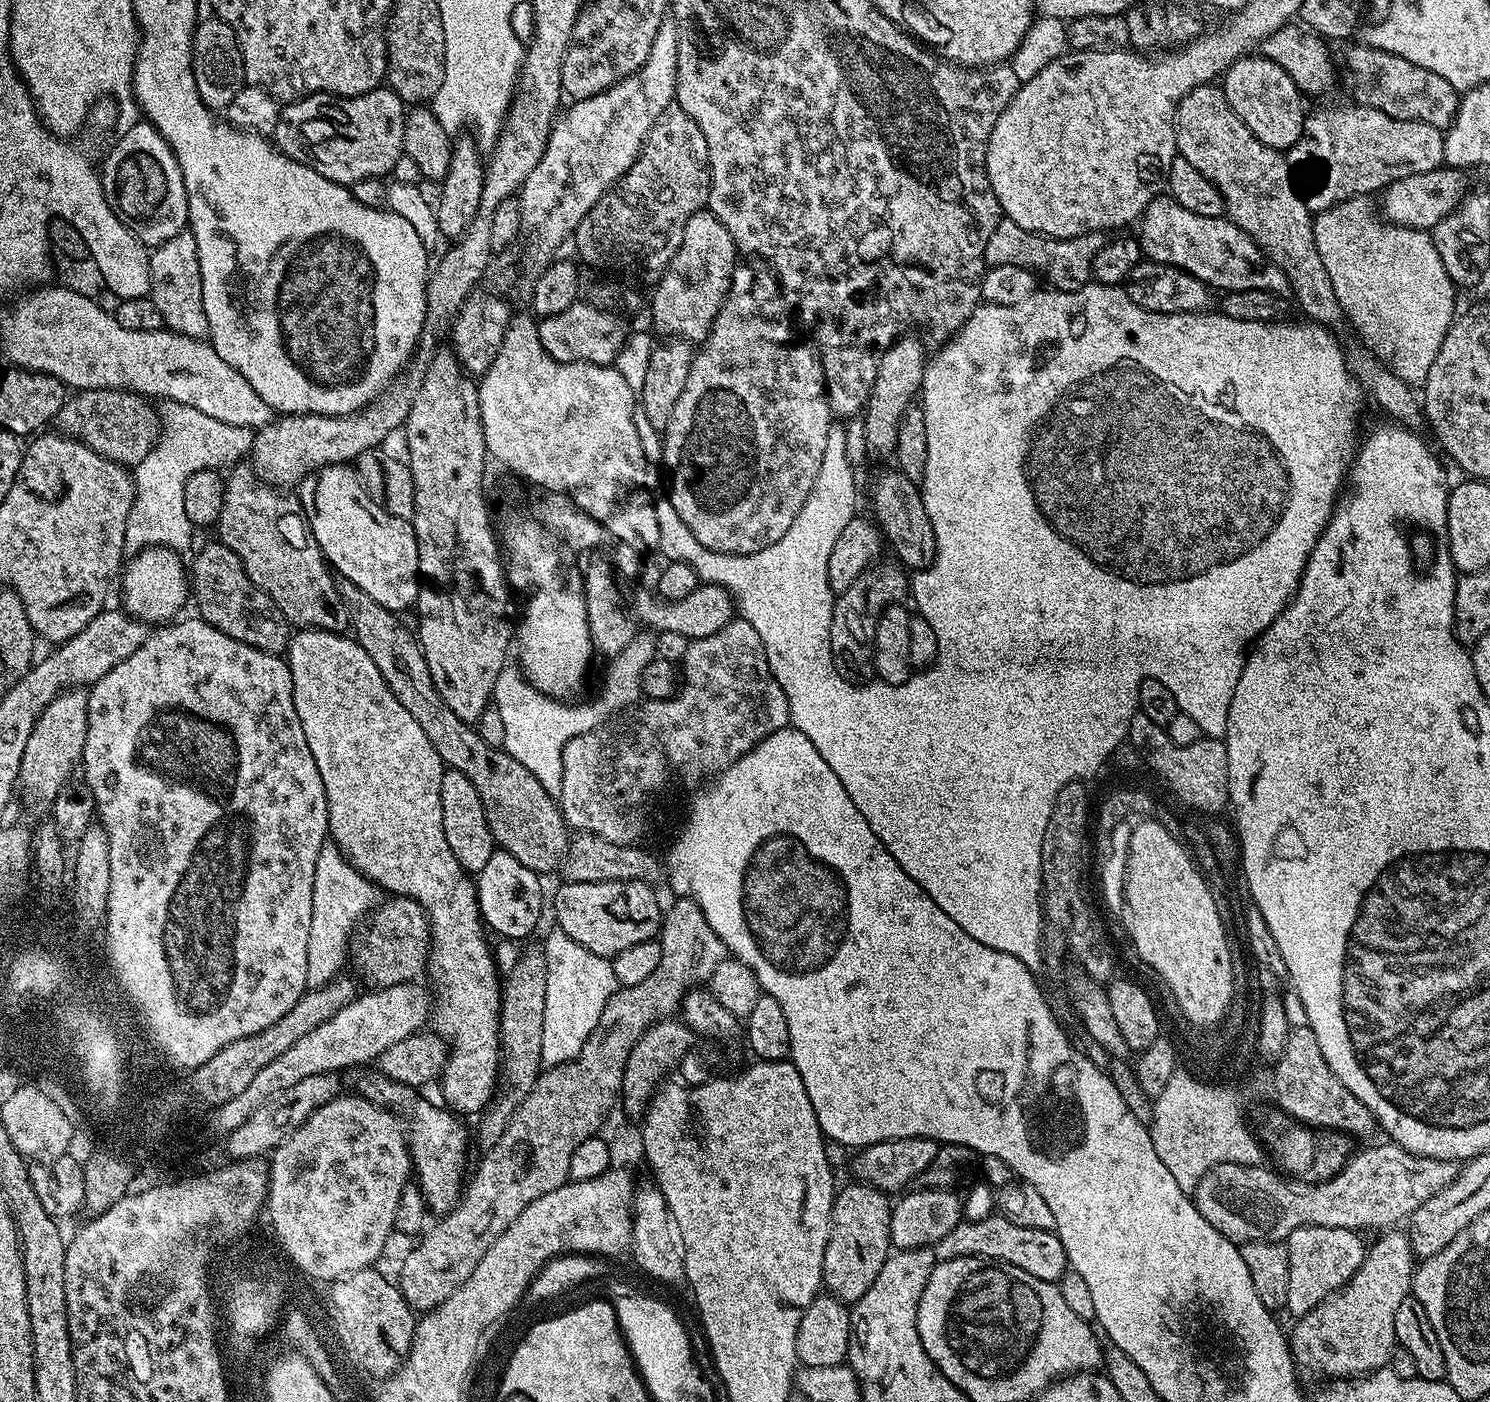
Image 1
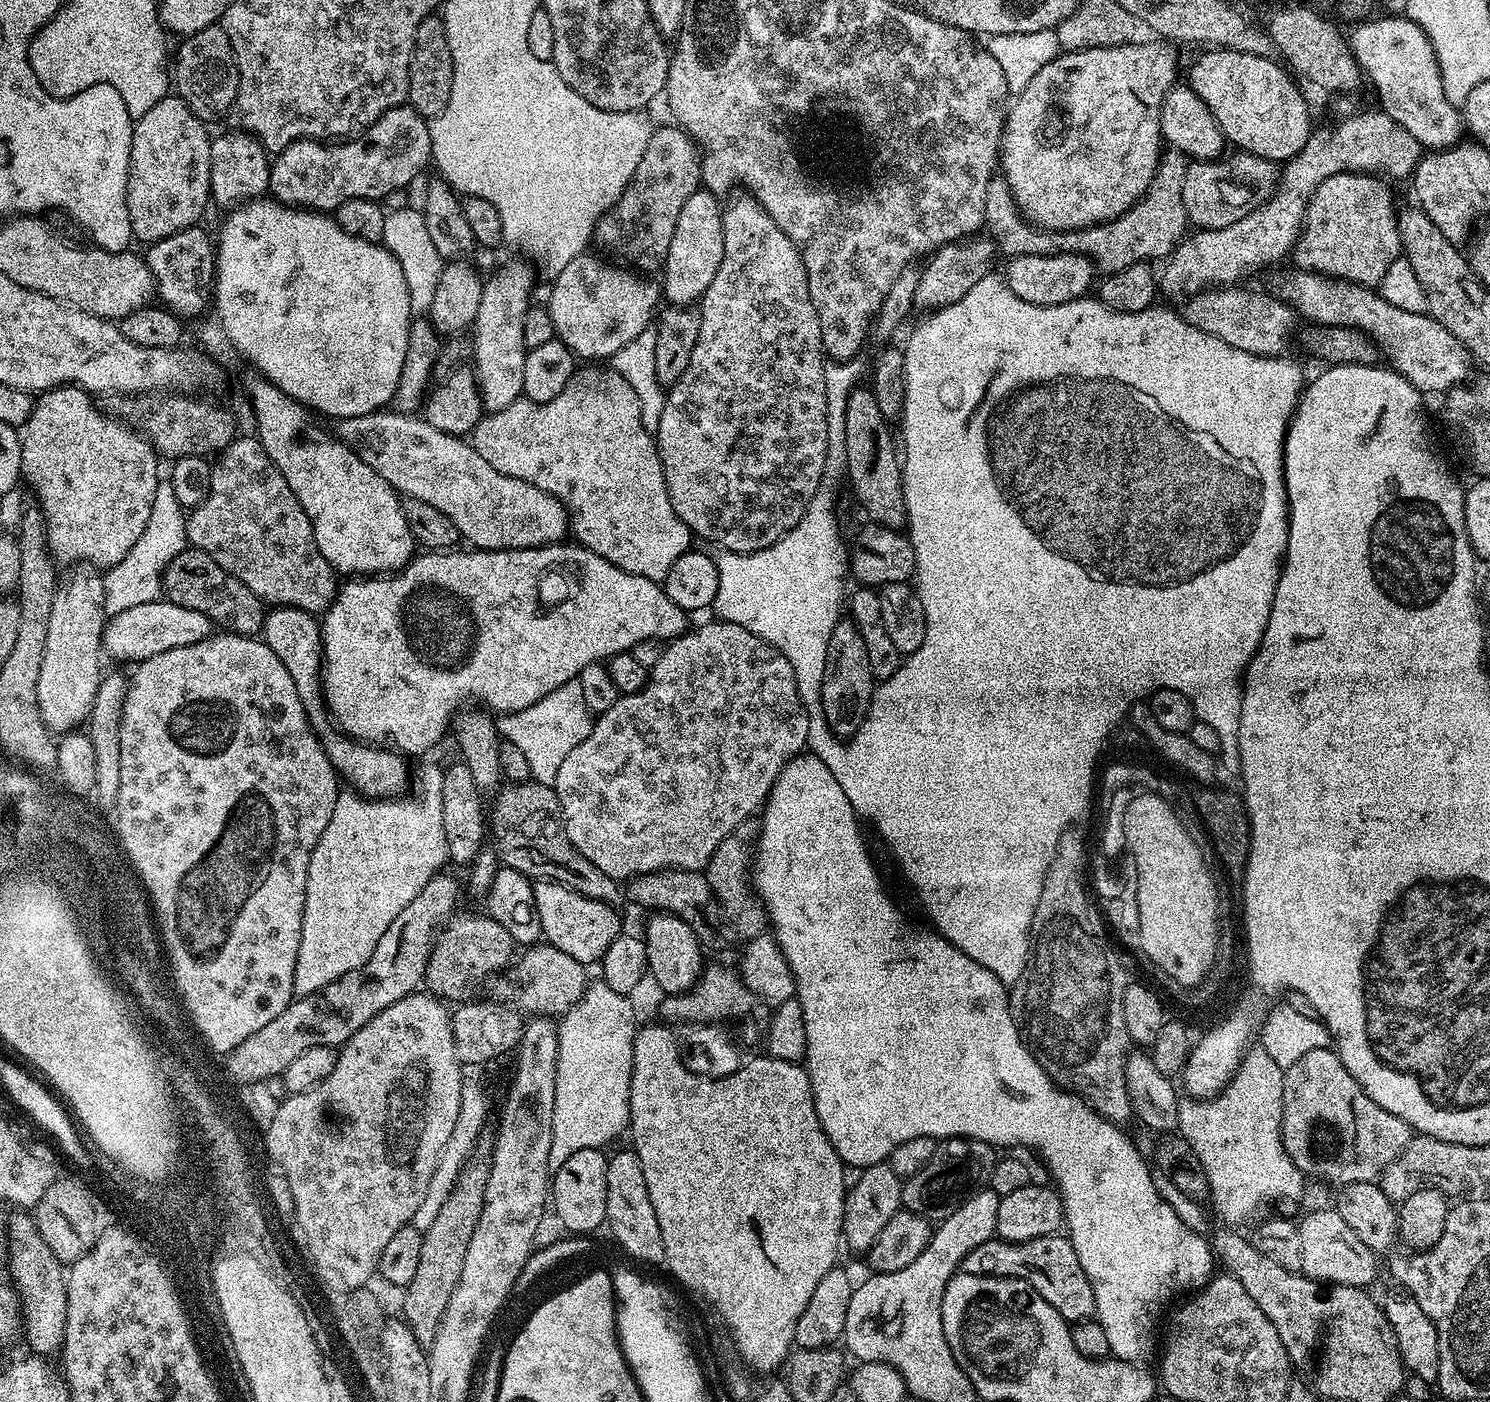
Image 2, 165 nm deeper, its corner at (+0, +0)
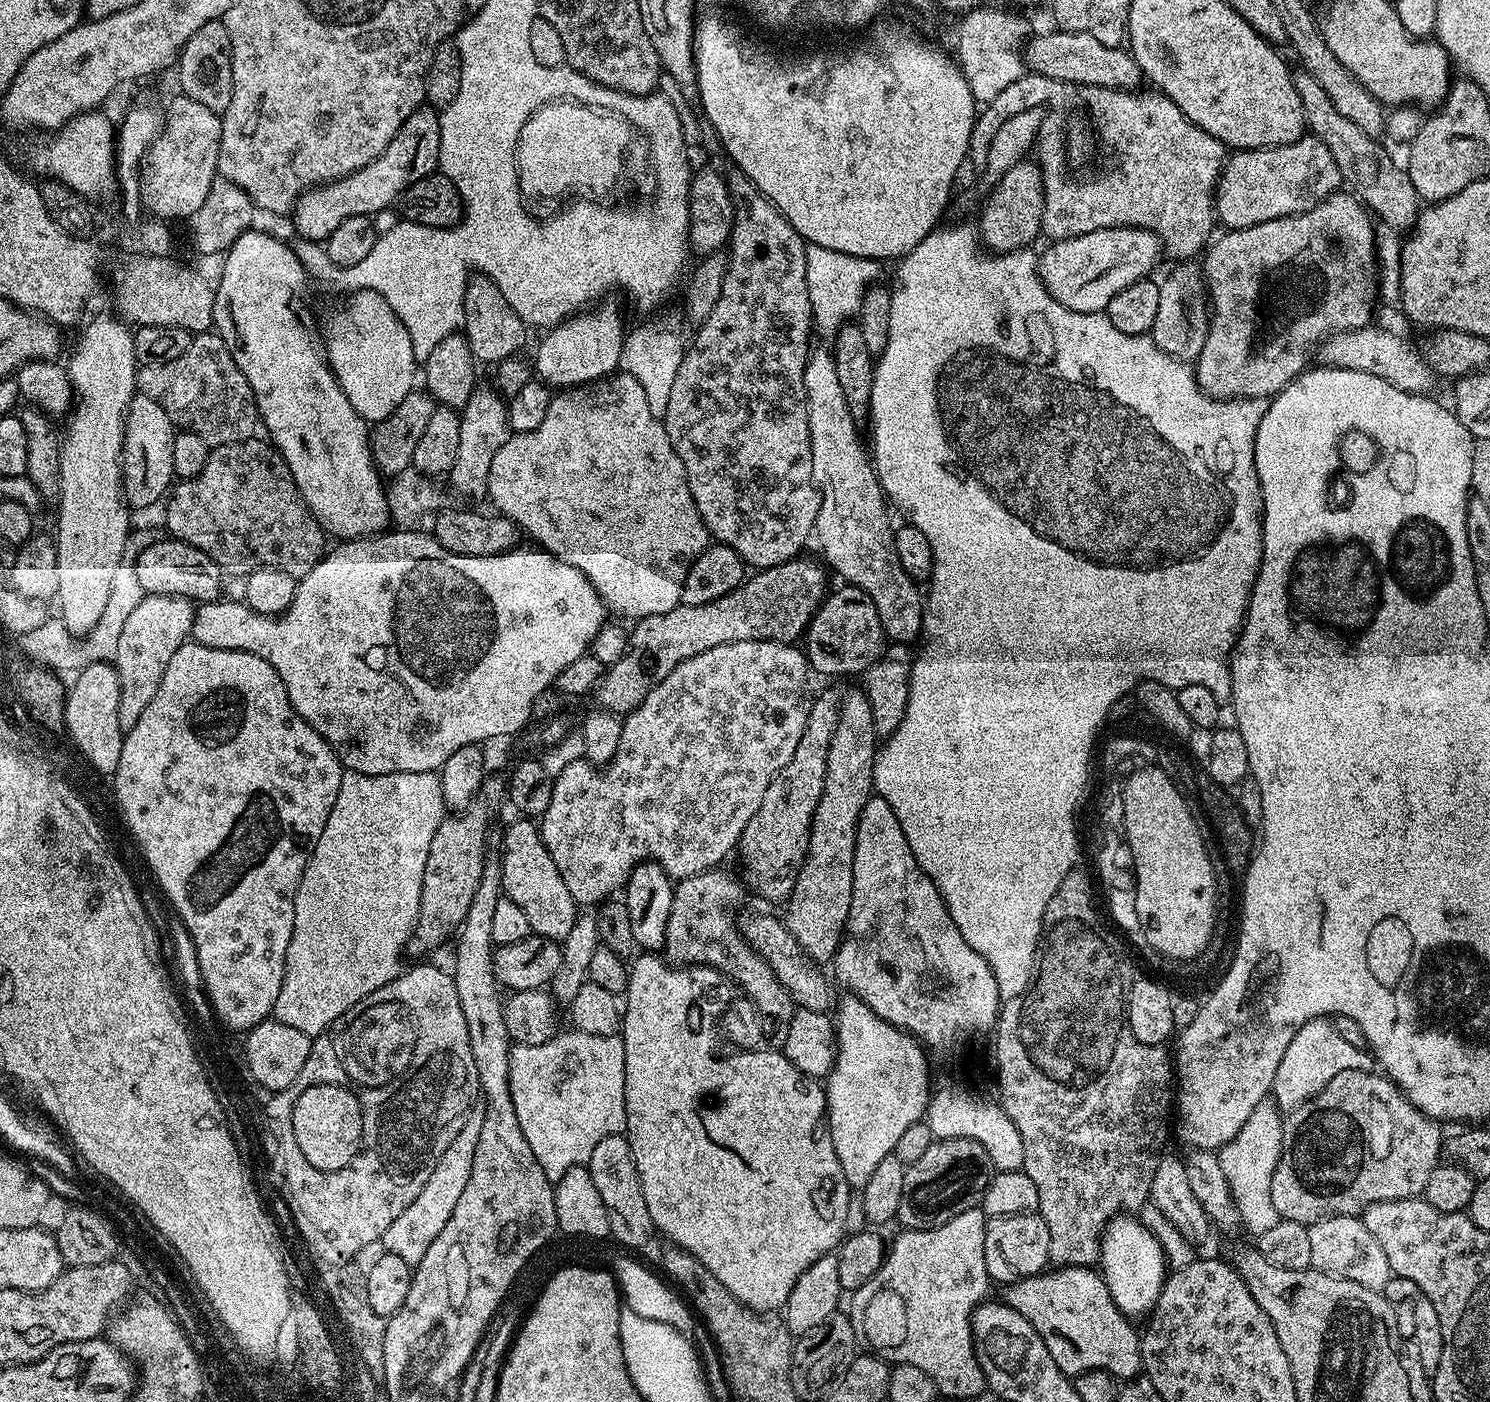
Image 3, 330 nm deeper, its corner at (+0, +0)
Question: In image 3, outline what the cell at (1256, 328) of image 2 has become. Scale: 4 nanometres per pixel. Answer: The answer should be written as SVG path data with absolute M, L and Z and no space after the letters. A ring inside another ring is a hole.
M1377 326L1366 328L1351 328L1345 332L1334 332L1327 340L1321 340L1318 345L1320 352L1319 363L1326 368L1345 368L1369 372L1386 382L1390 386L1398 386L1404 392L1411 392L1413 396L1422 396L1431 393L1431 388L1438 383L1423 355L1420 355L1402 337L1392 332L1383 332Z

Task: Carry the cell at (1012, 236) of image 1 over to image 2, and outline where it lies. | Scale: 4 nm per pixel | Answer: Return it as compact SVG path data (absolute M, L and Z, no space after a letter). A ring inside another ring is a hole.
M1165 151L1160 157L1160 167L1156 169L1156 176L1150 182L1148 193L1133 208L1126 210L1126 214L1122 214L1113 220L1107 220L1105 224L1095 224L1089 228L1079 228L1069 232L1052 232L1049 228L1038 228L1035 224L1029 222L1020 205L1016 203L1012 196L1012 191L1008 189L1008 185L1004 183L1003 179L994 178L988 183L988 189L986 190L984 222L987 235L996 241L996 247L1003 255L1005 252L1005 257L1069 252L1070 254L1087 256L1099 271L1101 268L1101 273L1104 274L1126 270L1126 266L1131 264L1156 262L1159 256L1161 258L1167 257L1189 231L1190 225L1186 214L1186 206L1182 206L1182 182L1186 182L1186 170L1189 163L1189 157L1185 156L1183 152Z

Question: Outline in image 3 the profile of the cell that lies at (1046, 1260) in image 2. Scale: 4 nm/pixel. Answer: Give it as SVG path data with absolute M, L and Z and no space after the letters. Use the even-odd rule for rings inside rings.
M1056 1266L1039 1276L1015 1280L1003 1292L1003 1303L1018 1310L1018 1314L1031 1322L1042 1342L1046 1342L1050 1358L1058 1362L1058 1370L1065 1372L1069 1378L1099 1368L1120 1382L1128 1382L1141 1375L1141 1333L1132 1325L1135 1323L1124 1316L1118 1306L1114 1306L1114 1298L1110 1298L1103 1275L1095 1267Z

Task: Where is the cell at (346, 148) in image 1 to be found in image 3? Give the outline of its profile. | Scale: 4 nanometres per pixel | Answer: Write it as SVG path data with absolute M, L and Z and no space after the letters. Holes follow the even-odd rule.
M421 106L406 118L402 130L394 136L382 154L357 172L334 180L331 184L317 186L301 192L290 219L296 227L295 235L302 240L327 241L338 225L346 218L372 216L378 210L391 208L403 197L404 191L414 182L433 175L440 166L442 126L440 112L431 106Z

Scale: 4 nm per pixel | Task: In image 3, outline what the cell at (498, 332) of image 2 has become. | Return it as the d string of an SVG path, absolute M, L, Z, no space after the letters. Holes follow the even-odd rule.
M477 387L460 416L458 458L454 458L454 466L450 473L452 488L460 496L483 497L487 493L490 464L494 462L494 454L498 454L498 450L506 446L510 435L505 397L491 387L488 388Z

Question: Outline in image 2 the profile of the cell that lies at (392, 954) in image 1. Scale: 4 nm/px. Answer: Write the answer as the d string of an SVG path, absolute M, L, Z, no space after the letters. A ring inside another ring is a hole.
M459 912L448 917L437 935L424 975L427 991L448 1002L463 1001L467 988L490 979L495 972L503 973L513 963L518 952L516 941L506 934L502 926L498 926L498 922L494 922L492 916L471 916L468 912Z

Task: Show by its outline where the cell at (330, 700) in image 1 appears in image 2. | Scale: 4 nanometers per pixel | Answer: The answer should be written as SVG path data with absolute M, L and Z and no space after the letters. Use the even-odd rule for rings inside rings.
M273 607L264 617L262 639L270 646L270 650L274 650L274 654L278 654L278 658L282 658L282 666L290 670L290 678L294 678L294 690L298 690L298 698L306 710L308 720L316 735L322 738L324 749L328 751L330 762L337 773L342 774L343 779L345 776L353 784L349 785L365 798L384 798L389 794L403 793L410 780L410 768L408 772L404 765L405 757L401 753L384 746L365 744L336 730L328 732L330 717L324 706L322 691L322 645L317 617L297 608Z

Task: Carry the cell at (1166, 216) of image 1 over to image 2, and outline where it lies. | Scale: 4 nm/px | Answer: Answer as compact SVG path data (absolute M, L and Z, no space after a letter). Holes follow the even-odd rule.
M1304 268L1291 270L1284 276L1275 296L1295 310L1297 317L1304 316L1313 325L1342 326L1357 328L1364 332L1386 357L1394 371L1406 378L1422 394L1440 392L1447 394L1453 388L1463 385L1469 379L1468 371L1474 368L1474 361L1468 352L1427 312L1413 312L1411 308L1394 306L1376 288L1365 288L1350 280L1337 280L1323 272L1307 272Z

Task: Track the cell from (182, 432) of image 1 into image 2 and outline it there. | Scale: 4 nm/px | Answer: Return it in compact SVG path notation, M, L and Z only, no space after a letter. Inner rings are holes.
M161 482L154 494L154 506L150 506L150 519L146 521L146 530L134 546L130 546L130 554L122 558L112 568L103 573L104 578L104 610L109 617L122 614L122 610L130 610L132 606L146 606L146 602L161 599L164 590L164 571L178 554L189 547L188 522L186 509L174 498L171 483Z

